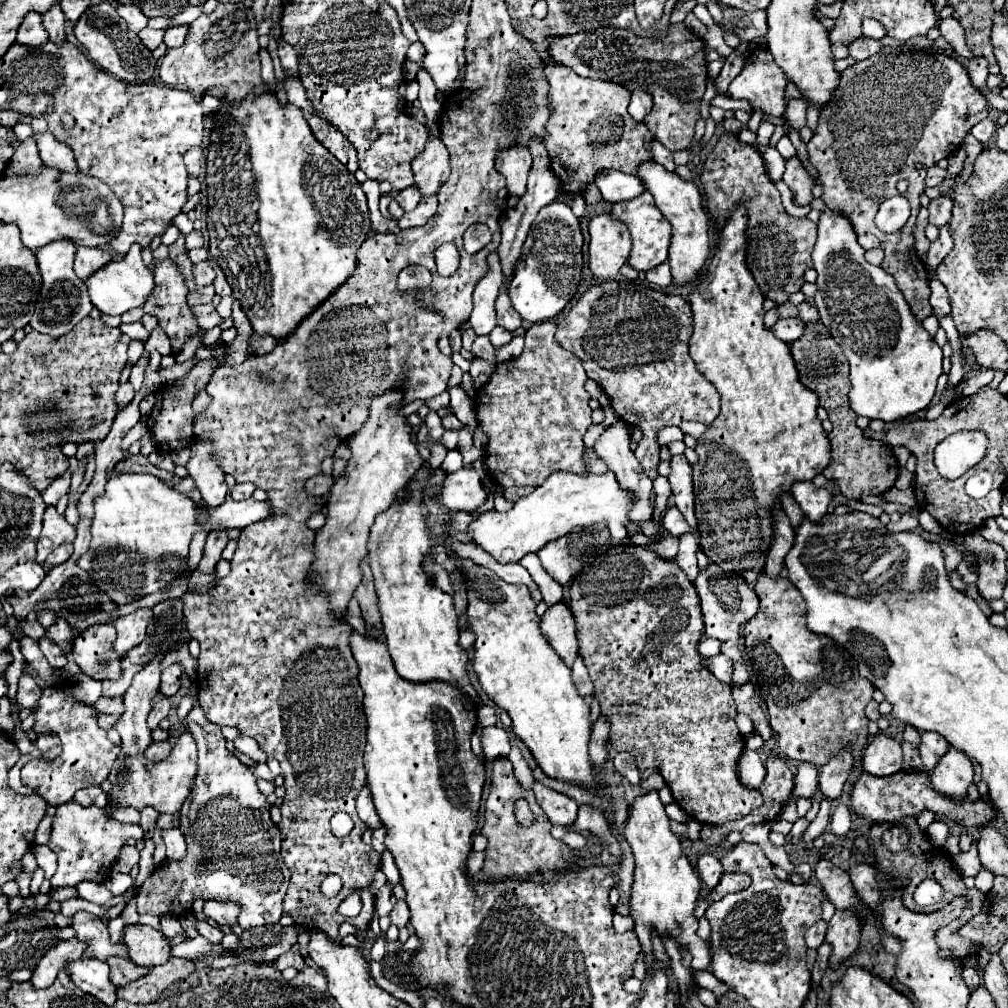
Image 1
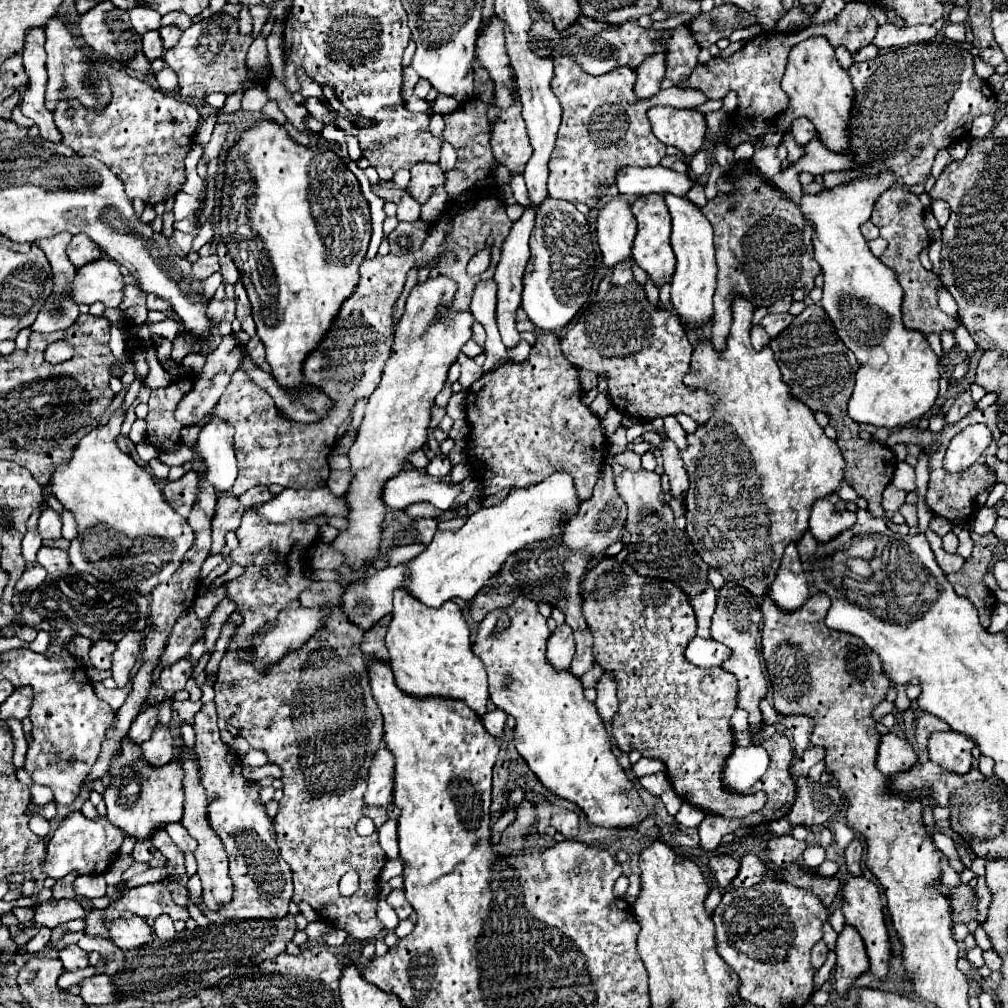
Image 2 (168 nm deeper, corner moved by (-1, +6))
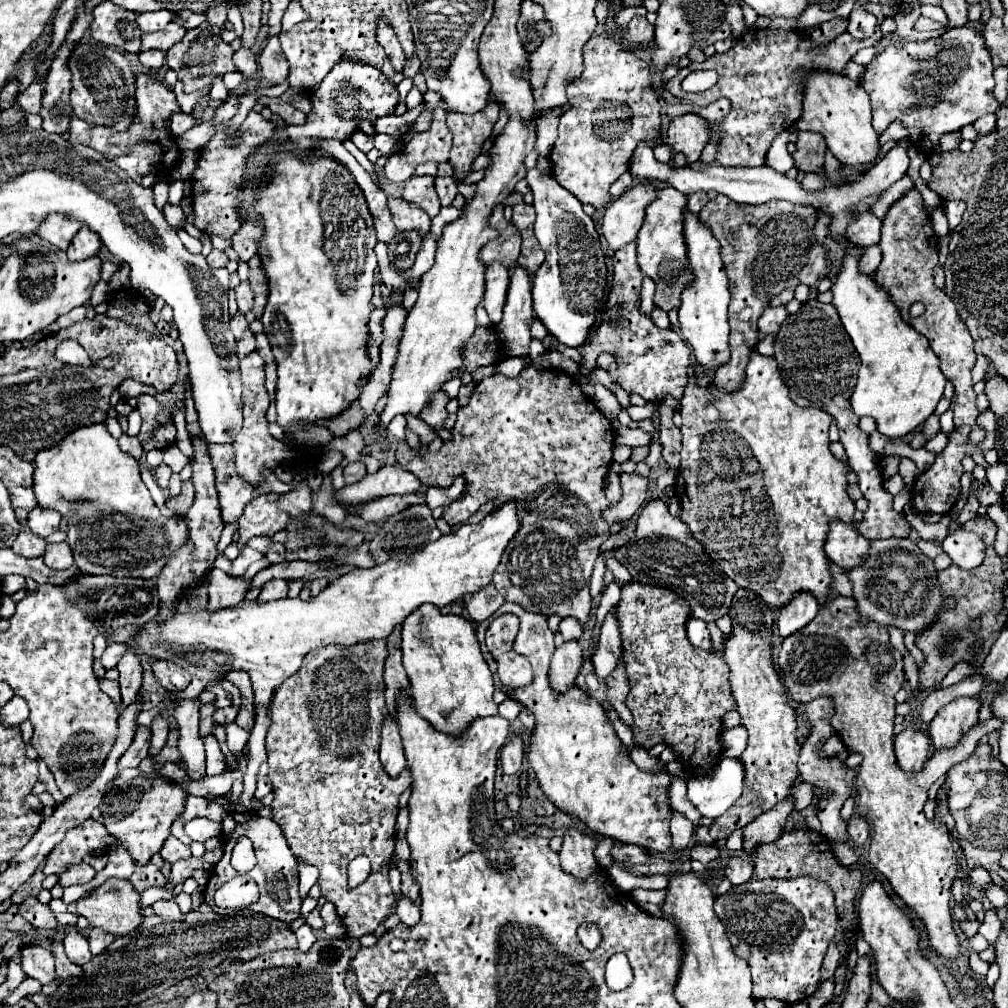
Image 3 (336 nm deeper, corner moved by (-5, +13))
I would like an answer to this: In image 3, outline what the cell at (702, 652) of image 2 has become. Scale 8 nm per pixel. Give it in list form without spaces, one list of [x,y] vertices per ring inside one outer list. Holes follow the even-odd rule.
[[[689,618],[687,622],[687,638],[697,650],[713,650],[713,642],[709,636],[709,630],[703,620],[699,618]]]

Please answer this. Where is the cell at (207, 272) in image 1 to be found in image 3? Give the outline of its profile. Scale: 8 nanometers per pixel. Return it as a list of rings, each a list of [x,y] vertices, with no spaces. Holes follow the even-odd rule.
[[[211,250],[211,254],[207,256],[207,264],[211,268],[223,268],[227,262],[229,262],[229,258],[225,256],[223,250]]]

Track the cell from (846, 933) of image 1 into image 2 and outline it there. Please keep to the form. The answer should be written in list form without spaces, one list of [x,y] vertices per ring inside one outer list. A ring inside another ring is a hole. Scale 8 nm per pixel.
[[[849,925],[837,939],[837,965],[835,965],[835,991],[845,997],[853,987],[853,981],[869,969],[869,957],[863,939]]]

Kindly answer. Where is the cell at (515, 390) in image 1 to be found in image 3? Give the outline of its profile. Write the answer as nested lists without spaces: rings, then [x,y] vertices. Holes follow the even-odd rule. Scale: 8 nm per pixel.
[[[529,362],[529,364],[521,370],[521,374],[519,374],[517,378],[507,378],[507,376],[503,376],[503,374],[493,374],[493,376],[483,378],[481,382],[477,382],[477,386],[475,386],[475,390],[473,390],[473,394],[471,394],[469,404],[457,410],[457,422],[455,422],[455,426],[453,426],[453,430],[451,430],[451,440],[445,442],[437,452],[423,452],[421,456],[417,456],[417,454],[407,446],[407,442],[399,442],[399,446],[397,446],[397,462],[403,464],[403,466],[405,466],[407,470],[411,470],[413,474],[417,474],[417,478],[421,478],[421,482],[423,482],[425,486],[441,486],[441,488],[447,488],[447,486],[451,486],[451,482],[453,482],[457,476],[463,476],[463,478],[465,478],[465,486],[467,486],[465,494],[463,494],[459,500],[455,500],[455,502],[451,502],[449,506],[445,506],[445,512],[443,512],[443,518],[445,518],[451,526],[453,526],[453,524],[459,524],[459,522],[465,522],[471,514],[477,512],[479,506],[483,506],[483,504],[489,502],[489,500],[495,500],[495,506],[499,506],[499,504],[503,504],[503,502],[507,502],[507,500],[511,500],[511,498],[515,498],[515,500],[521,502],[521,504],[519,504],[521,530],[519,530],[519,534],[515,534],[515,538],[507,544],[507,550],[505,550],[503,556],[501,556],[501,564],[499,564],[499,568],[495,570],[493,580],[491,580],[481,592],[463,596],[465,608],[467,608],[469,616],[471,616],[473,620],[477,620],[477,622],[487,620],[487,618],[489,618],[501,604],[505,604],[505,602],[515,602],[515,604],[523,606],[525,610],[539,612],[539,614],[545,614],[545,616],[549,616],[549,614],[557,614],[559,618],[571,616],[571,618],[577,618],[583,626],[585,626],[585,624],[589,622],[589,618],[591,618],[591,608],[593,608],[591,602],[593,602],[593,600],[591,600],[591,594],[589,594],[589,580],[591,580],[591,572],[593,572],[595,558],[599,556],[599,548],[601,548],[601,544],[611,536],[609,526],[599,518],[599,510],[603,510],[603,506],[607,506],[607,502],[609,502],[609,500],[605,498],[603,484],[605,484],[605,476],[607,476],[607,472],[609,472],[609,466],[611,466],[611,462],[613,462],[611,456],[613,456],[615,436],[613,436],[611,422],[609,422],[597,408],[593,408],[593,404],[591,404],[587,398],[583,398],[583,396],[581,396],[581,398],[573,398],[573,386],[575,386],[573,378],[569,378],[569,376],[565,376],[565,374],[561,374],[561,372],[555,372],[555,370],[551,370],[551,368],[537,368],[533,362]]]

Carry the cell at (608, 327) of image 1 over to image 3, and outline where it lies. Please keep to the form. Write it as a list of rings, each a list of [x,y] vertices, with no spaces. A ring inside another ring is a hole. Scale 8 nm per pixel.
[[[627,244],[613,256],[613,286],[609,290],[605,310],[597,328],[591,332],[589,340],[579,346],[583,360],[581,366],[593,370],[597,356],[609,352],[617,358],[619,364],[619,386],[629,394],[639,394],[647,402],[661,404],[667,396],[681,400],[685,390],[687,370],[691,366],[691,346],[681,338],[677,328],[657,328],[651,316],[641,312],[641,270],[637,266],[635,244]]]

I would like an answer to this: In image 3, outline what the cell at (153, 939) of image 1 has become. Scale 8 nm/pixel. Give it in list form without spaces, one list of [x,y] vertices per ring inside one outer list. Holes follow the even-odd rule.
[[[111,878],[107,880],[105,884],[101,884],[93,896],[89,898],[81,898],[77,902],[77,914],[85,916],[89,920],[91,926],[97,926],[101,930],[105,930],[107,934],[113,934],[113,936],[125,936],[133,930],[137,930],[143,922],[143,916],[141,916],[141,894],[131,886],[129,880],[117,880],[117,878]]]

